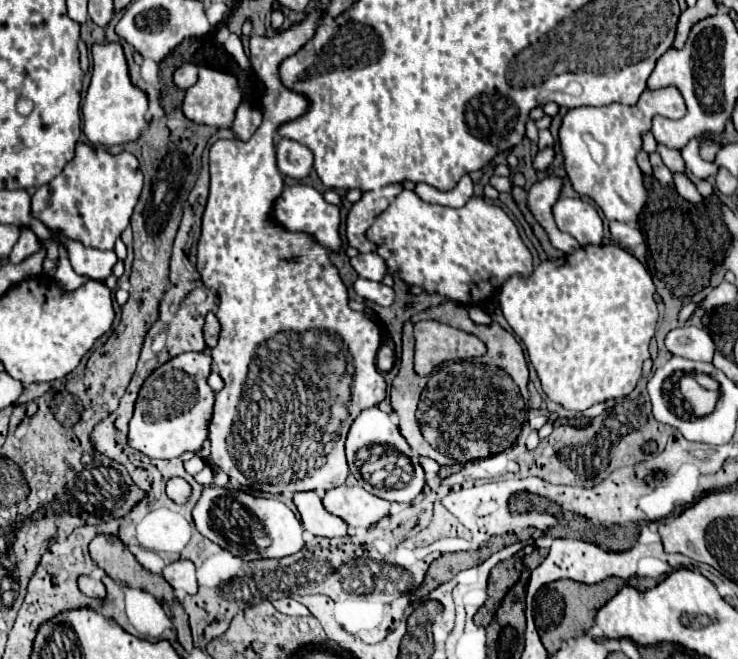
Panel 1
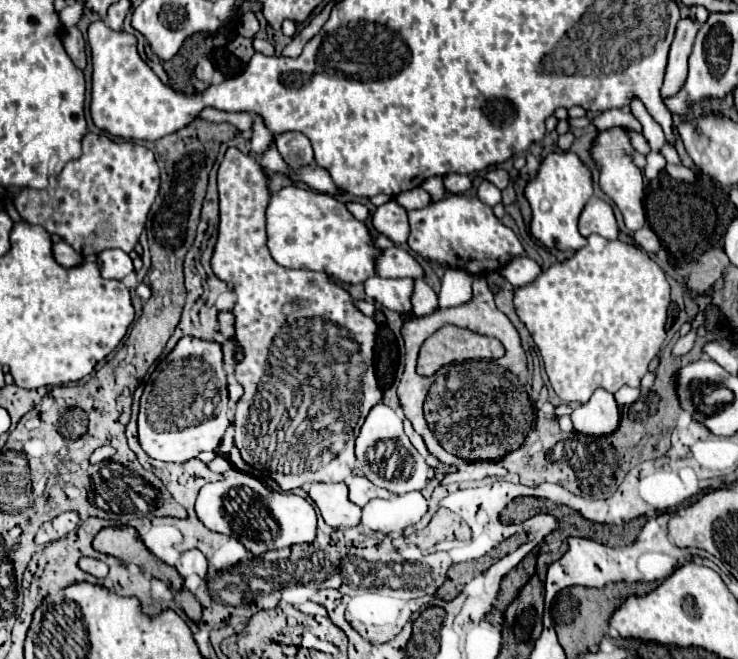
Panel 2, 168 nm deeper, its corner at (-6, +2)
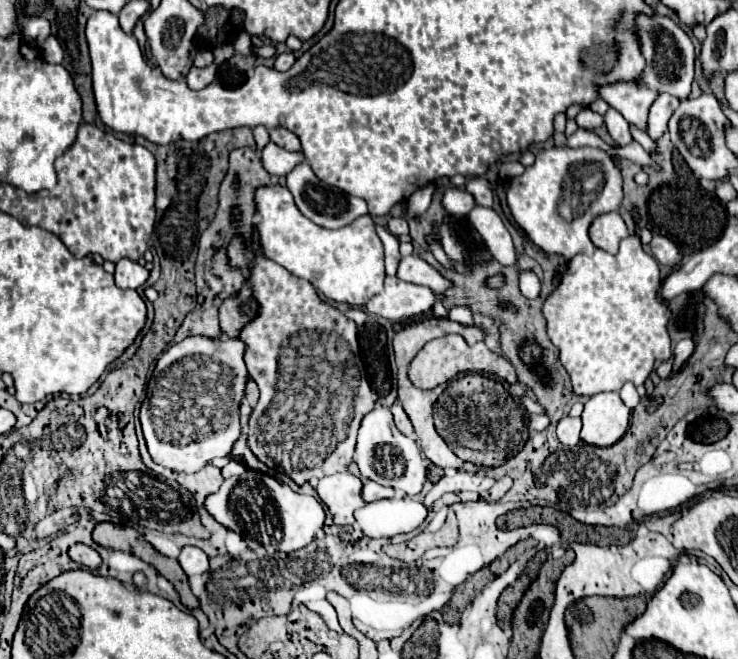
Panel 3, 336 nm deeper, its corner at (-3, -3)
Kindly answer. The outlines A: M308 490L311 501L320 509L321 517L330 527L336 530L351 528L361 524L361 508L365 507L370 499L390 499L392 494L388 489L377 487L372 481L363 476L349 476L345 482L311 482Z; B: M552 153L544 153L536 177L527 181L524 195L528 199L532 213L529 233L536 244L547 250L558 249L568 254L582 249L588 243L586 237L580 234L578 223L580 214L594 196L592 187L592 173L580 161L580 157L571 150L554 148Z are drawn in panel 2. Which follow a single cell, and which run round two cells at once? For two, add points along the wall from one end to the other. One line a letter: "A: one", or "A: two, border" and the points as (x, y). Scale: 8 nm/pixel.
A: two, border (345, 481), (348, 497), (360, 508)
B: one

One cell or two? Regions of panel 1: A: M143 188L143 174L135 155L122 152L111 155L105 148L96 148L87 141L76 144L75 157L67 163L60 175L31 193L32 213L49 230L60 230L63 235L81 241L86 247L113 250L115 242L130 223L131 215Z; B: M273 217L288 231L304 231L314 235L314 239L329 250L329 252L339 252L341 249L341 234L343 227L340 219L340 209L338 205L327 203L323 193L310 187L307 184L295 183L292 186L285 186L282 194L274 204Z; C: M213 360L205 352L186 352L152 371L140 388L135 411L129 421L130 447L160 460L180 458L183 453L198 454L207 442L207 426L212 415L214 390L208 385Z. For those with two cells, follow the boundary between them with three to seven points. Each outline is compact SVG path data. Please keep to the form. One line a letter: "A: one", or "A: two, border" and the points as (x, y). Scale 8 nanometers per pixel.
A: one
B: one
C: one

